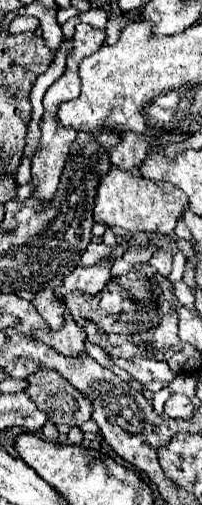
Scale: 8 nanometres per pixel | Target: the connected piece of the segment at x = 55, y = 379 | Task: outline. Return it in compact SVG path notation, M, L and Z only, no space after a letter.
M38 371L28 381L30 387L26 393L48 415L50 423L66 423L72 427L90 419L92 403L56 371Z

